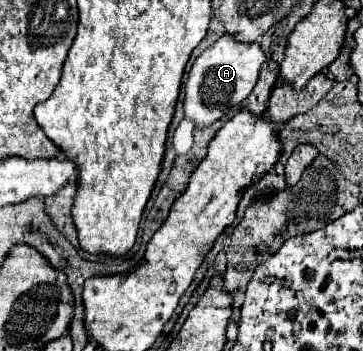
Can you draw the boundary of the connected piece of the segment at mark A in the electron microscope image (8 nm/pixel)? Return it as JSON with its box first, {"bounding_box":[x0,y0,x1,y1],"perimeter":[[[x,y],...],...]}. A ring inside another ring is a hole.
{"bounding_box":[185,34,265,126],"perimeter":[[[223,34],[213,46],[209,46],[193,64],[185,82],[185,116],[199,126],[213,124],[225,112],[239,106],[253,86],[257,84],[259,70],[265,62],[265,54],[257,42],[237,42],[231,34]]]}

